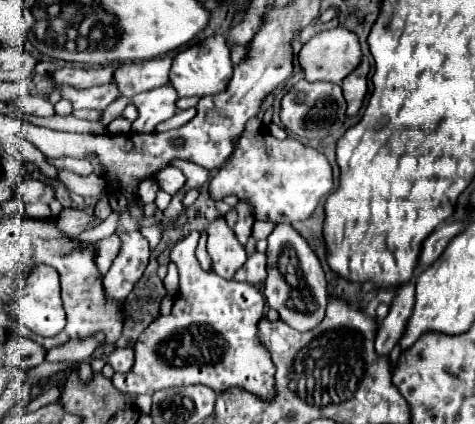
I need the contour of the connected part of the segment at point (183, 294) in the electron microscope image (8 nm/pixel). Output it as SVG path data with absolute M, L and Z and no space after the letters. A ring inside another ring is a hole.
M190 231L188 237L178 241L170 253L170 259L180 269L180 291L176 295L172 313L168 317L156 317L140 339L134 345L136 361L130 375L114 375L116 389L122 393L136 393L136 395L154 395L160 389L168 387L186 387L186 385L206 385L216 393L222 393L230 387L240 387L252 393L254 397L272 403L276 399L276 383L274 373L276 367L270 359L270 353L258 339L258 321L264 317L264 295L250 283L226 281L214 273L208 273L200 267L194 249L198 243L200 233Z

